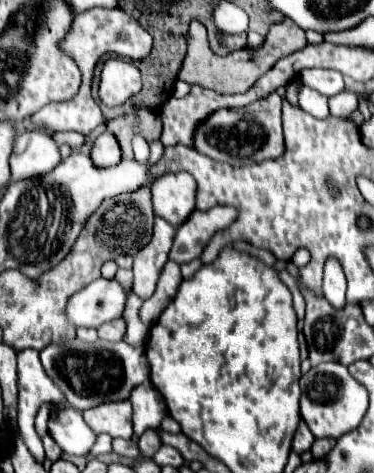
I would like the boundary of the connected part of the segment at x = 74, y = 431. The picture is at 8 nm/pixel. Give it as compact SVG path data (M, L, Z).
M55 408L47 422L49 436L61 446L65 454L85 456L95 444L93 430L83 422L83 416L75 408Z

